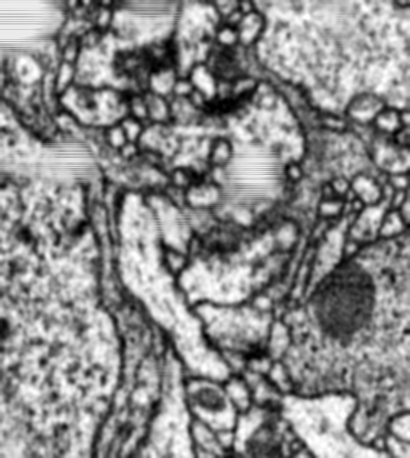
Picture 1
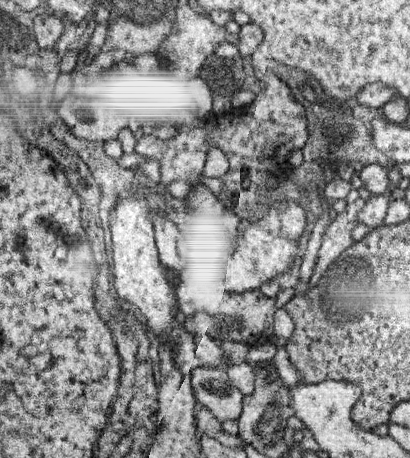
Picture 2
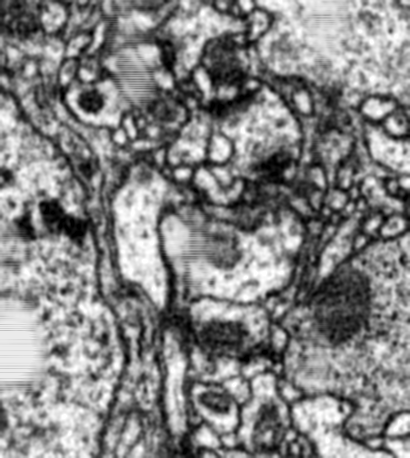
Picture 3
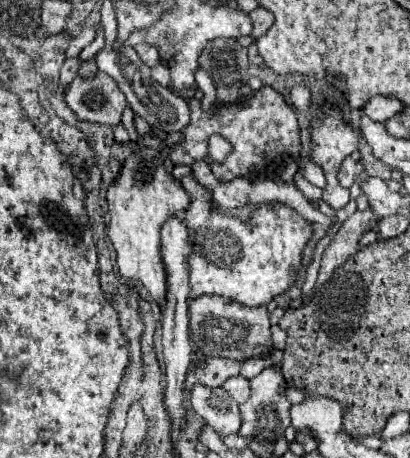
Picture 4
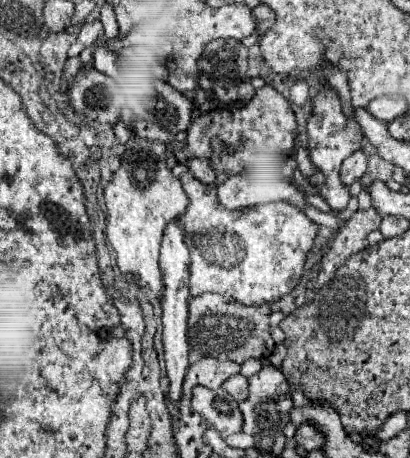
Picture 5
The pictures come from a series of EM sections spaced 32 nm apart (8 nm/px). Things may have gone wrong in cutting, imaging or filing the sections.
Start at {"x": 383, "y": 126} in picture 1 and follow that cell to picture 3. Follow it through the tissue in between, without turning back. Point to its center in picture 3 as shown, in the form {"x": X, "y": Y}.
{"x": 398, "y": 126}

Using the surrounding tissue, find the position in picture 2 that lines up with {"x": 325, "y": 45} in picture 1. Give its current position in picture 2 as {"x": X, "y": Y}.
{"x": 329, "y": 32}

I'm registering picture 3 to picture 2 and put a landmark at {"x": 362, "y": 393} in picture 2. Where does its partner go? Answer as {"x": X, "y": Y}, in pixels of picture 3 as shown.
{"x": 358, "y": 406}

